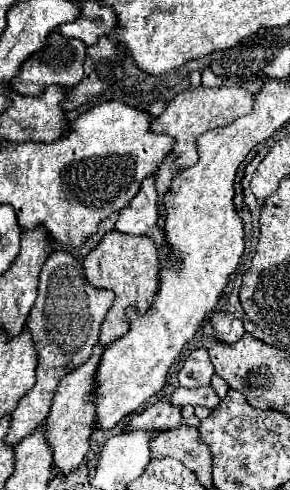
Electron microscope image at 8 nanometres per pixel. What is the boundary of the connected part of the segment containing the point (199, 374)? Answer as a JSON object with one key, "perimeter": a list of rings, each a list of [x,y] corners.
{"perimeter":[[[197,348],[185,360],[179,372],[179,382],[185,388],[199,388],[209,386],[211,376],[213,376],[213,364],[209,360],[209,352],[205,348]]]}

